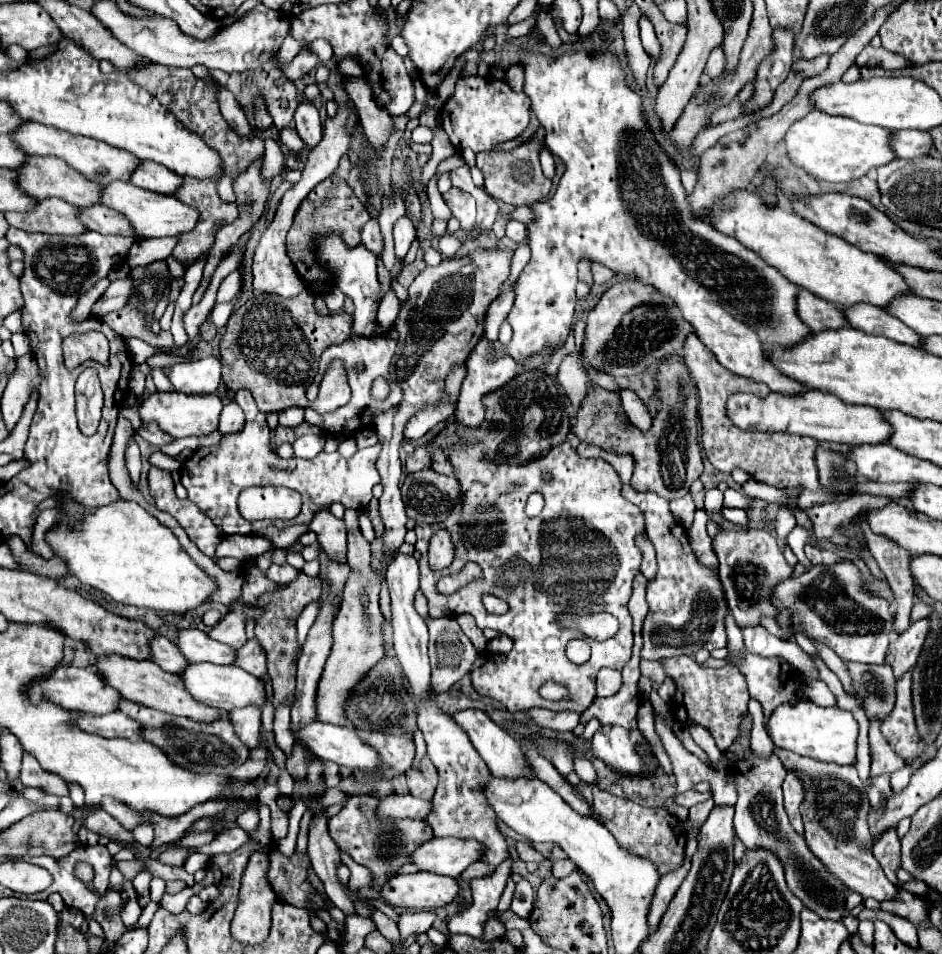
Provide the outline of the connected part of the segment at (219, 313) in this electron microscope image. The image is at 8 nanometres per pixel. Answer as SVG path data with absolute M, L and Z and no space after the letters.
M235 299L235 301L231 301L231 303L217 305L217 307L213 309L211 317L209 317L209 319L211 319L211 325L215 325L215 327L219 327L219 329L223 329L223 327L227 325L227 319L229 319L229 315L231 315L231 311L233 311L235 303L237 303L237 299Z

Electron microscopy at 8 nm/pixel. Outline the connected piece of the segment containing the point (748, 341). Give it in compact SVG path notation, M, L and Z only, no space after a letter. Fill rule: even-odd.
M519 49L519 65L525 71L525 85L523 85L523 93L529 95L531 99L531 109L537 115L539 123L545 127L545 147L559 157L565 163L565 173L559 181L559 187L555 191L555 195L547 201L535 201L531 203L531 211L533 211L533 221L527 223L527 231L529 231L529 247L531 247L531 261L527 263L527 267L523 269L523 273L519 275L517 283L515 283L515 303L513 309L507 317L509 325L513 327L513 339L509 345L501 345L499 341L491 343L495 353L509 353L517 363L523 363L525 359L529 359L535 353L541 353L543 349L547 349L549 345L555 345L557 349L567 341L569 333L571 333L571 325L573 325L573 317L575 317L575 309L577 309L577 297L575 297L575 287L577 287L577 265L581 259L589 259L589 261L597 261L605 267L611 267L611 271L615 273L623 273L629 275L633 279L639 279L645 285L655 287L659 293L667 295L673 299L673 303L679 307L679 311L683 313L685 321L689 321L689 325L693 327L693 333L699 337L701 343L705 343L705 347L709 347L717 361L729 369L735 375L743 375L743 377L751 377L755 381L763 381L769 385L771 391L777 393L803 393L807 391L803 385L797 385L797 381L789 381L785 379L781 373L777 373L777 369L767 361L767 349L771 345L789 345L789 343L797 343L801 341L801 337L805 337L805 333L809 333L811 329L805 329L805 325L801 325L797 313L793 313L793 297L797 297L797 285L793 285L791 281L787 281L777 269L773 269L771 265L767 265L761 257L757 257L751 249L745 249L739 241L735 241L733 237L725 237L721 233L715 233L715 229L701 221L699 217L693 217L689 203L687 203L687 193L681 185L681 175L679 175L679 167L677 163L667 155L667 151L657 143L655 133L649 129L647 119L645 119L645 111L643 111L643 103L641 97L629 87L625 71L621 67L619 57L613 51L599 51L595 55L587 53L585 49L573 49L563 53L561 57L549 57L543 55L541 51L529 51L529 49Z

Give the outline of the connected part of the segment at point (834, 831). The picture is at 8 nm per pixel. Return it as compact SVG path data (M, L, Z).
M775 747L775 755L781 759L785 769L797 769L801 779L805 779L807 797L801 805L801 815L805 823L805 839L813 853L825 863L825 867L841 879L851 891L861 893L865 899L875 897L877 901L893 899L897 895L897 887L889 883L881 865L877 863L873 849L869 849L869 797L865 783L857 777L855 765L837 765L813 761L809 757L801 757L789 753L785 749Z

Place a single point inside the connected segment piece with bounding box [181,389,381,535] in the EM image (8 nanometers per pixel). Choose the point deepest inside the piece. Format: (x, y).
(214, 476)

